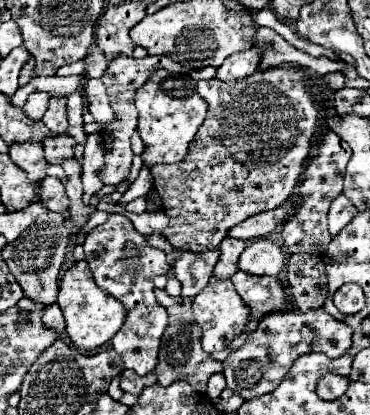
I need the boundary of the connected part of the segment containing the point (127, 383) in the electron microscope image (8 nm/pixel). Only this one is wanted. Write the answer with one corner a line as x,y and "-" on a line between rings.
123,370
121,372
121,390
123,392
129,392
129,394
135,394
135,396
139,396
143,388
147,388
147,386
151,386
155,382
157,382
155,372
147,374
143,378
141,376
135,376
135,372
131,372
131,370

